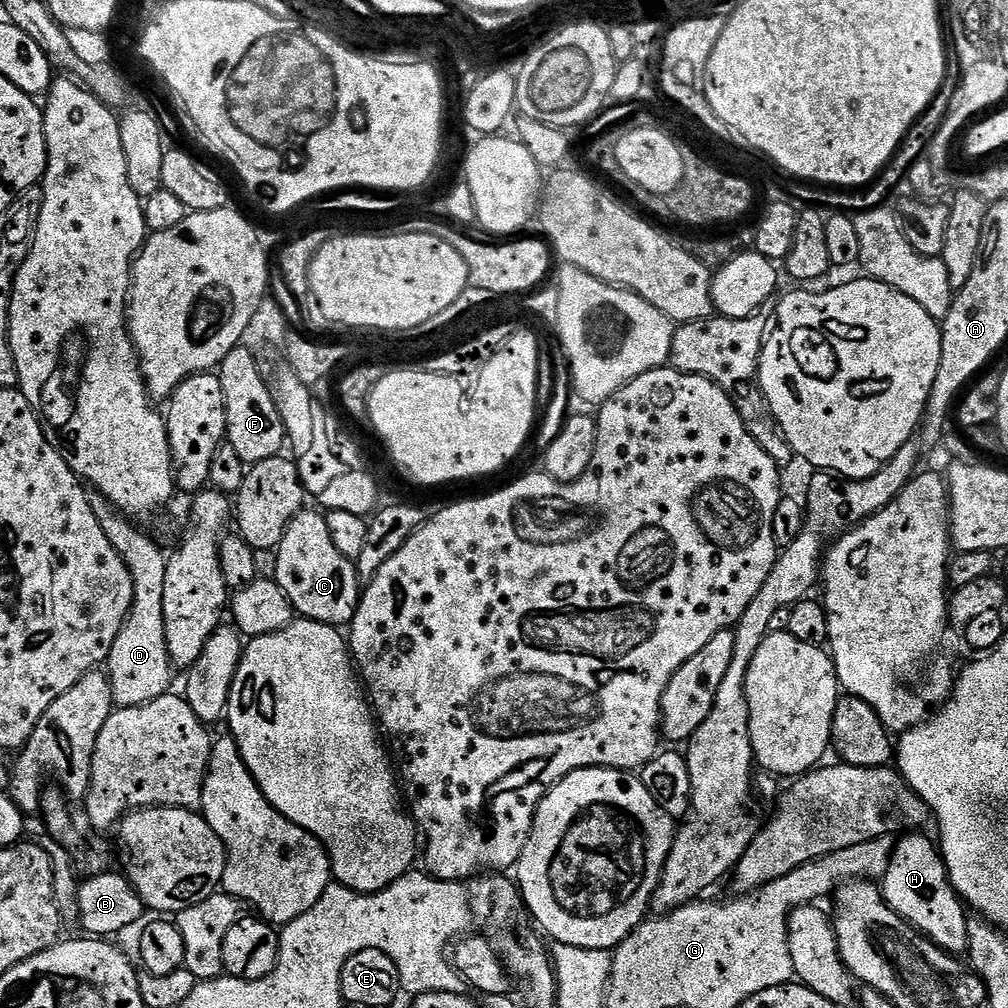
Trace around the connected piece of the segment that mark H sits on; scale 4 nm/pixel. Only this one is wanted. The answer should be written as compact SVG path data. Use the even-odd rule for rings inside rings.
M908 834L895 841L890 866L882 881L884 900L908 924L937 944L944 952L964 954L968 951L968 918L966 905L948 877L940 849L924 834Z

